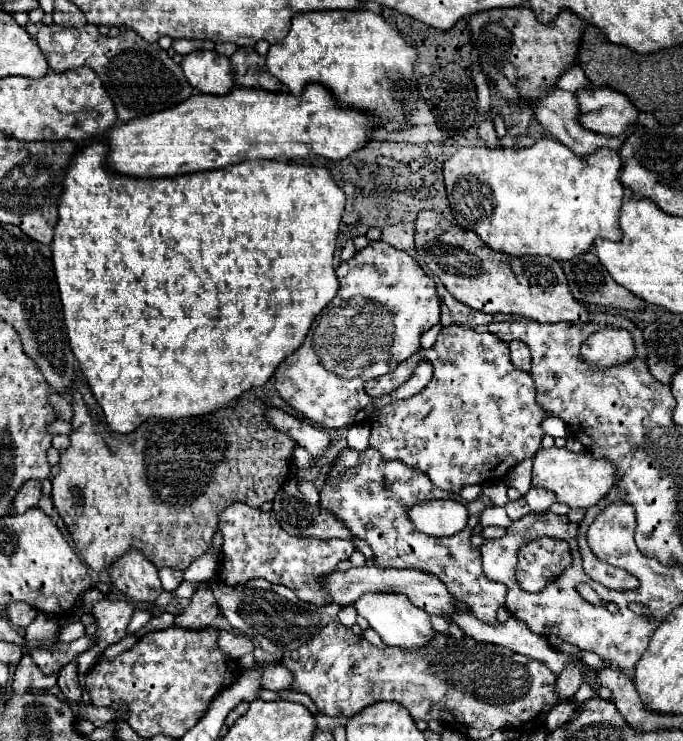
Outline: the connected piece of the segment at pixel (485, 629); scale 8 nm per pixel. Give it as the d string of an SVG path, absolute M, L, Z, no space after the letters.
M464 613L464 615L454 615L450 621L454 621L456 625L460 625L460 629L464 631L464 635L468 635L468 637L472 637L472 639L476 639L476 641L496 643L496 645L508 647L508 649L512 649L512 651L516 651L516 653L522 653L522 655L526 655L526 657L530 657L530 659L540 659L540 661L542 661L542 663L544 663L554 675L560 675L566 667L570 667L570 665L574 663L572 655L568 655L568 653L560 653L560 651L556 651L554 647L550 647L544 635L538 635L538 633L530 631L528 625L522 623L522 621L516 619L516 617L510 617L506 623L500 623L498 627L492 627L492 625L480 623L480 619L476 619L474 615L468 615L468 613Z

